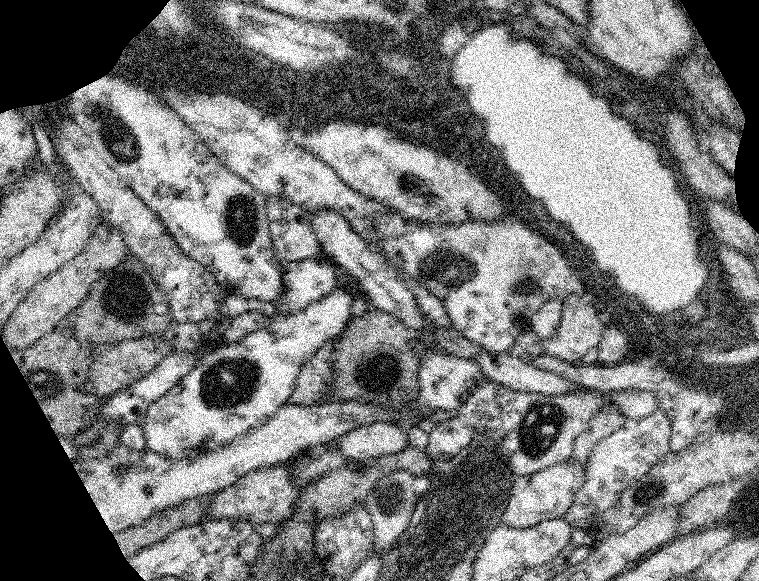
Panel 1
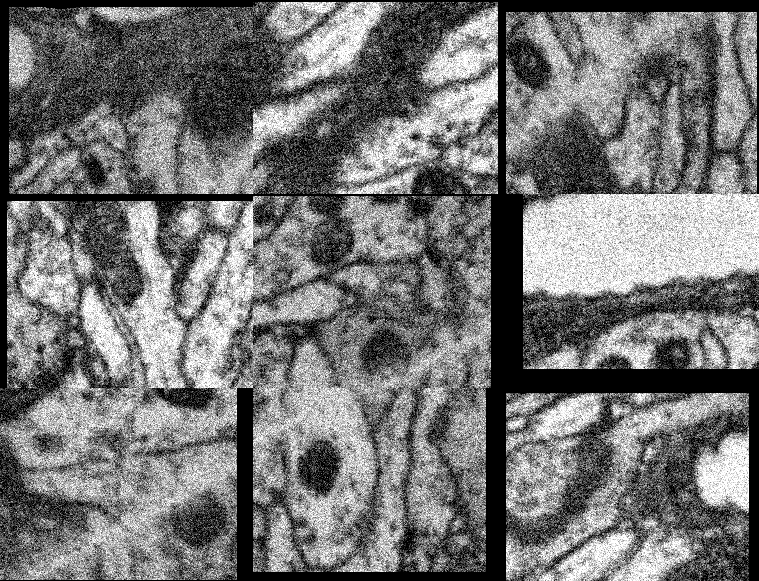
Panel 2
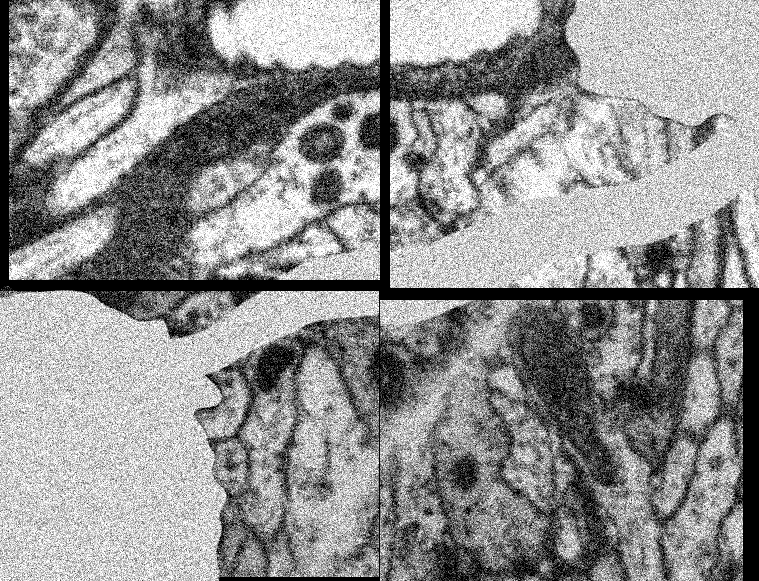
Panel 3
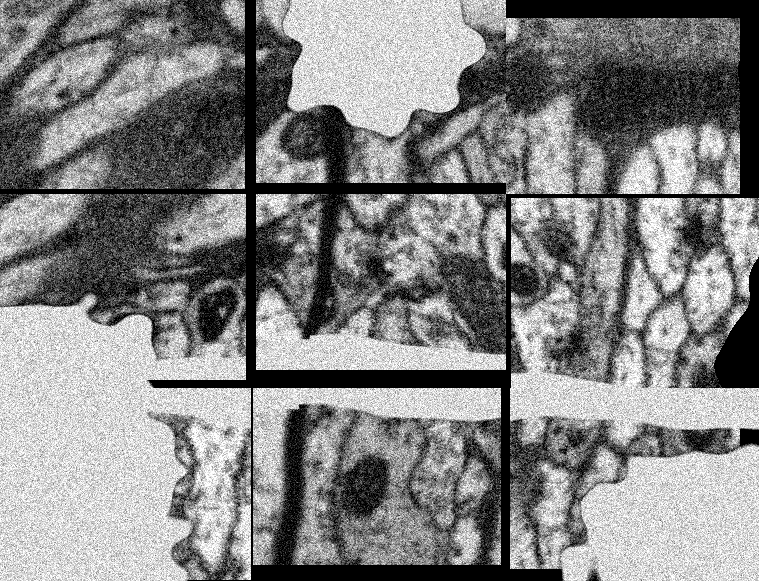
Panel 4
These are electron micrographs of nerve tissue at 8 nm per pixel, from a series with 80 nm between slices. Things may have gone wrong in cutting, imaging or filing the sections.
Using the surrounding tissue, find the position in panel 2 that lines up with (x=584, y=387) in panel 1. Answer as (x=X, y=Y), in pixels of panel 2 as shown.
(x=21, y=189)

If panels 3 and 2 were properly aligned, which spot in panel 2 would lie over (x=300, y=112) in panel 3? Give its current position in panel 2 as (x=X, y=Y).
(x=592, y=338)

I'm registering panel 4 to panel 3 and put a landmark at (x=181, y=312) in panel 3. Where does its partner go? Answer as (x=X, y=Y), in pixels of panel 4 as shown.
(x=137, y=293)

